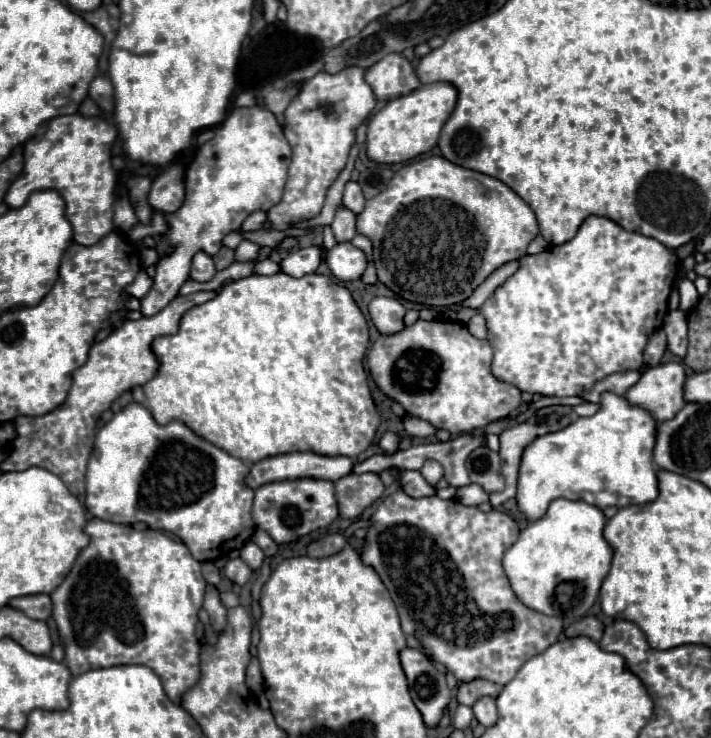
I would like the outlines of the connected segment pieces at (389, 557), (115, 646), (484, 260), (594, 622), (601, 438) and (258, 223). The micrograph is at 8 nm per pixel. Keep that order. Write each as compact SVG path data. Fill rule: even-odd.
M397 490L387 496L371 516L361 560L379 574L389 590L403 632L415 636L423 644L423 650L445 664L459 682L485 678L497 684L507 684L529 658L545 652L563 632L561 618L545 616L523 606L511 592L501 558L517 538L517 522L503 512L481 512L475 506L463 506L437 496L409 498L403 490Z
M91 518L85 524L85 534L91 538L89 546L81 550L65 582L51 592L53 618L59 630L59 644L65 650L65 664L73 676L93 668L143 664L161 678L169 700L181 704L183 694L201 678L201 644L195 636L195 626L199 622L197 612L203 606L207 590L201 562L189 554L183 542L157 530L135 530L125 524Z
M427 156L421 160L415 160L407 166L403 166L389 182L389 186L377 196L367 200L365 210L357 216L357 232L365 234L367 238L371 238L373 242L373 260L375 260L375 268L377 268L377 276L379 282L383 282L389 290L393 290L397 296L409 300L409 302L417 302L417 304L425 304L425 306L459 306L461 302L465 302L479 284L485 282L485 278L497 270L499 266L511 262L511 260L519 260L521 256L525 256L525 250L529 246L529 242L533 238L539 236L539 226L537 226L537 218L533 214L533 210L529 208L527 202L523 202L507 184L503 184L501 180L475 172L475 170L467 170L461 166L453 166L453 162L445 160L443 156Z
M583 616L581 620L577 620L569 628L565 628L565 636L567 638L587 636L587 638L599 642L601 640L601 634L603 634L603 624L595 616Z
M603 394L601 410L589 418L577 418L565 430L535 438L523 452L517 506L529 522L545 516L555 498L583 500L597 508L623 508L647 504L657 498L657 468L653 468L653 438L657 422L649 412L629 406L623 396Z
M257 212L257 214L251 214L245 222L243 222L243 232L257 232L261 228L265 228L265 212Z

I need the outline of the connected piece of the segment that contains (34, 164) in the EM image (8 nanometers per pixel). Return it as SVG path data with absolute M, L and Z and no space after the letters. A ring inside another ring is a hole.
M71 114L53 118L41 138L25 144L25 168L5 194L5 204L9 208L21 208L31 192L57 190L65 200L65 216L73 226L73 242L81 246L97 244L105 234L113 232L117 172L111 166L111 144L115 138L117 128L99 116L87 118L81 114Z

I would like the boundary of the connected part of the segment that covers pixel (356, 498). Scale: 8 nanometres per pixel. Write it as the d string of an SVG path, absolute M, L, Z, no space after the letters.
M347 474L347 476L343 476L343 478L339 478L337 482L335 482L335 490L337 490L337 502L339 502L339 506L341 506L341 510L339 510L339 514L343 516L343 518L351 518L351 520L355 520L357 516L361 516L361 512L367 508L367 506L371 506L381 494L383 494L383 482L379 480L379 476L377 474Z

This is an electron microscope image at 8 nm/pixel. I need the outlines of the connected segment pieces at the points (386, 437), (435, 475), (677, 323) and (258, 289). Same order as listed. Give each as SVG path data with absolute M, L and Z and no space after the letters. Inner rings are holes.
M391 432L383 434L383 438L379 440L379 448L381 448L383 452L387 452L387 454L397 452L397 436L395 436L395 434L391 434Z
M429 460L429 462L425 462L421 466L421 474L431 486L435 486L443 478L443 466L439 462L435 462L435 460Z
M673 310L667 314L663 330L667 334L667 348L679 356L685 358L687 354L687 314L681 310Z
M277 272L273 276L257 276L251 274L247 278L235 280L225 284L215 298L211 298L205 304L193 306L187 310L179 322L179 332L175 336L159 336L153 340L151 348L153 354L159 360L159 370L157 374L143 386L143 392L147 396L147 408L153 410L153 418L157 424L169 424L173 420L185 422L197 436L205 438L207 442L215 444L217 448L223 448L225 452L233 454L235 458L241 458L243 462L259 462L269 456L277 454L287 454L287 452L315 452L323 456L349 456L357 458L363 454L379 428L379 412L373 404L367 376L363 370L363 356L369 344L369 328L363 312L359 306L353 302L351 292L331 280L329 276L323 274L305 274L303 278L291 278L283 272Z

